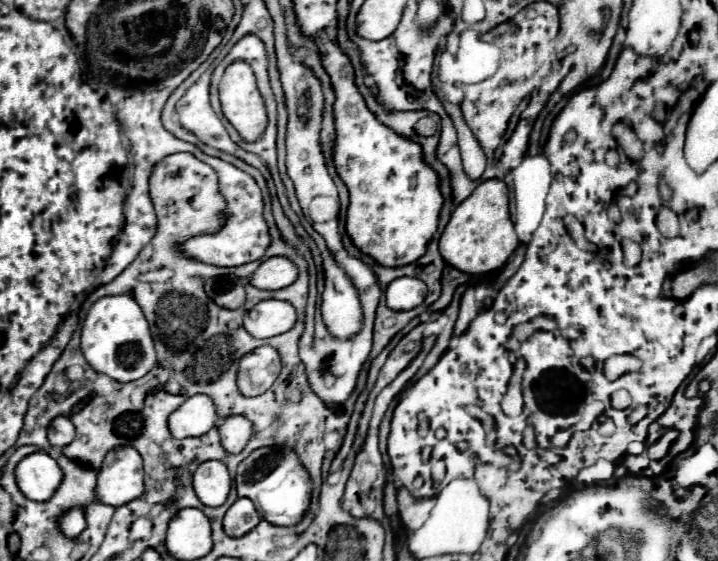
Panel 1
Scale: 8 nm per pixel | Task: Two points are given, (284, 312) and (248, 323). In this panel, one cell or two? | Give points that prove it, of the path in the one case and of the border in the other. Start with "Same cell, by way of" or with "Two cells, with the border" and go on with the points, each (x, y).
Same cell, by way of (266, 323)

